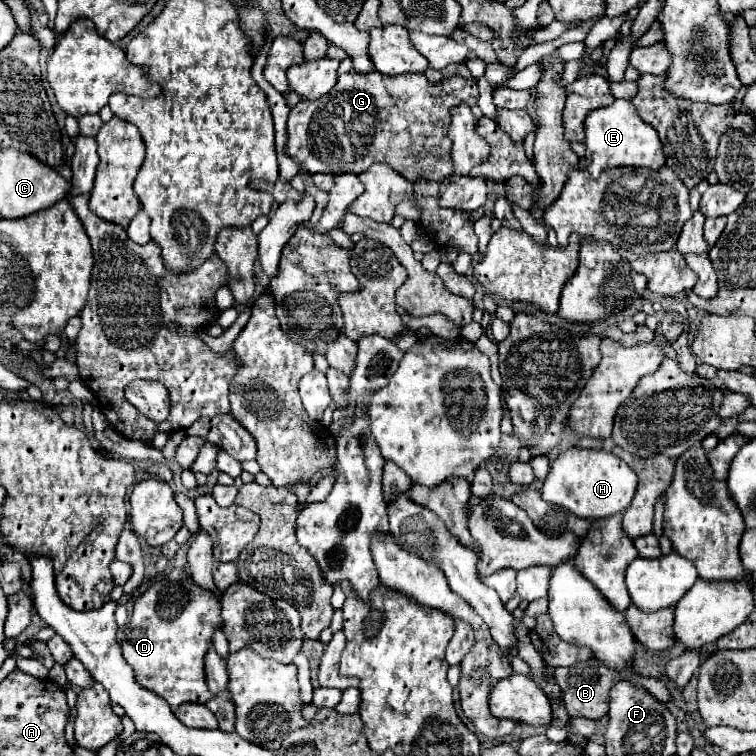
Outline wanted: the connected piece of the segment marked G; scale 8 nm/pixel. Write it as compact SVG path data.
M339 74L333 92L321 96L321 100L301 100L291 108L283 150L311 174L361 174L373 162L385 162L413 184L421 180L441 182L453 174L451 140L447 136L449 108L461 102L475 106L477 98L477 82L463 76L431 84L423 74Z

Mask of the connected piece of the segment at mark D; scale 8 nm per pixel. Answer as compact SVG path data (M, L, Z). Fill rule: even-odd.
M173 568L135 600L133 614L123 626L123 658L133 666L137 682L165 698L173 710L183 702L207 702L213 692L205 684L205 654L217 628L223 628L217 594L197 588L185 568Z

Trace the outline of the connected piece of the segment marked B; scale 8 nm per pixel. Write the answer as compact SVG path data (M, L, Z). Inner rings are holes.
M589 660L589 662L577 662L569 668L555 668L555 680L563 690L565 710L571 718L585 716L591 720L601 720L609 712L609 690L613 688L615 682L623 680L623 674L613 668L607 668L599 660Z

